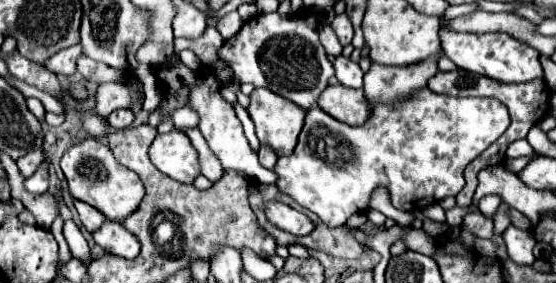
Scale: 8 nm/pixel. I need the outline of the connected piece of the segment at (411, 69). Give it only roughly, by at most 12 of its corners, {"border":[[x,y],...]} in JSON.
{"border":[[435,55],[419,65],[373,63],[365,97],[393,103],[425,87],[437,73]]}

